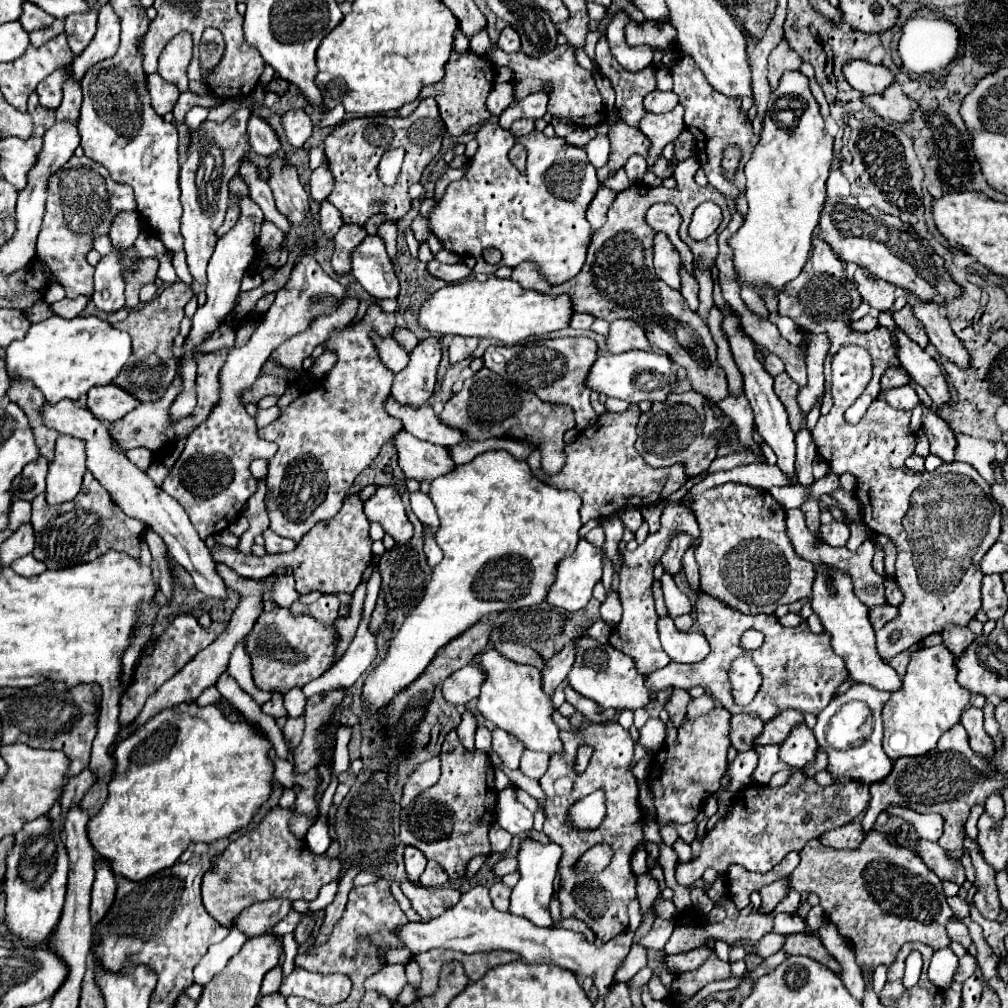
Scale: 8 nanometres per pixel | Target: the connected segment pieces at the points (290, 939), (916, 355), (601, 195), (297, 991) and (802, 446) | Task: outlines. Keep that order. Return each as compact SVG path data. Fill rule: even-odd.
M286 934L284 938L284 964L282 964L282 976L286 976L288 972L292 972L292 968L296 966L294 964L294 958L298 954L298 944L294 942L294 936L292 934Z
M896 328L894 332L896 332L896 340L898 340L900 364L928 392L934 406L940 408L942 404L946 404L950 400L948 384L946 384L942 370L938 368L934 358L930 354L926 354L926 350L920 348L916 342L912 342L904 332L900 332L900 328Z
M603 185L600 186L586 211L586 218L591 225L592 233L607 221L607 211L615 200L616 194L617 191L608 190L608 188L604 188Z
M294 968L294 972L284 978L280 992L284 996L302 996L302 998L314 1000L314 1002L324 1004L324 1006L334 1006L334 1004L340 1004L342 1000L348 998L350 988L352 988L352 982L344 974L314 974L314 972L308 972L304 968Z
M808 428L796 432L796 474L800 484L812 484L812 460L816 458L816 444Z

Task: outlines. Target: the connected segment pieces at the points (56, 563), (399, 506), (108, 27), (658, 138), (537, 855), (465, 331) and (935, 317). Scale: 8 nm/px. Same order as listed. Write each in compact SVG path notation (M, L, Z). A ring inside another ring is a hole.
M86 472L84 476L84 496L76 496L70 502L64 502L60 506L50 506L46 502L46 496L40 494L32 500L32 526L36 532L36 548L34 558L44 562L50 570L90 562L98 558L100 552L106 550L120 550L134 558L140 556L140 536L146 524L124 516L116 504L112 504L108 492L104 492L104 486Z
M376 486L376 492L364 502L364 514L370 522L382 524L384 532L388 532L396 542L404 544L410 540L412 524L394 486Z
M106 4L98 14L98 32L88 44L88 48L72 60L72 80L80 84L84 78L84 72L92 68L92 64L98 64L100 60L106 60L116 54L116 48L120 46L120 18L116 12Z
M678 104L672 112L666 112L666 114L646 112L644 120L640 120L640 130L652 142L650 154L646 158L648 166L652 166L654 160L662 154L662 148L668 142L674 142L676 136L680 136L680 132L684 130L684 118L682 118L682 114L684 114L684 108Z
M524 838L520 842L520 850L518 850L518 862L522 868L522 876L518 880L518 884L512 890L510 896L510 912L524 916L528 920L532 920L536 926L552 926L552 918L548 912L550 906L550 898L552 898L552 890L554 890L554 876L556 876L556 866L560 862L562 856L562 848L556 842L548 842L548 844L540 844L532 838Z
M490 276L484 282L462 280L440 288L424 306L420 308L418 320L430 332L440 334L460 334L460 336L478 336L494 338L506 346L518 344L528 336L545 336L554 330L570 326L572 318L572 296L548 296L536 290L524 290L514 280L502 280Z
M906 292L906 296L908 296L908 304L914 310L914 316L924 324L926 334L934 344L934 348L938 350L938 354L944 360L956 364L958 368L968 368L970 364L968 350L964 348L964 344L960 344L960 340L956 340L956 334L948 324L944 308L936 302L928 302L928 304L920 302L910 292Z

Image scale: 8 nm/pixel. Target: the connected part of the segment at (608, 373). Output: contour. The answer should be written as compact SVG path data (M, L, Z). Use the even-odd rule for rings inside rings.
M632 350L632 352L624 352L616 356L602 354L592 366L590 376L588 376L588 386L592 390L626 400L630 404L638 404L642 400L660 402L668 398L674 384L676 384L676 372L672 370L672 360L666 354L644 352L644 350Z

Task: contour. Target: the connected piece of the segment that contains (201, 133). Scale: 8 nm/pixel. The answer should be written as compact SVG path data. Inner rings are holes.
M240 106L224 124L204 122L200 130L192 132L188 158L180 170L180 202L184 208L182 214L182 236L184 236L184 252L186 262L190 268L192 278L204 286L206 280L206 266L218 242L216 230L224 222L224 214L228 210L228 182L236 176L240 162L250 152L248 136L246 136L246 122L250 116L250 108Z

